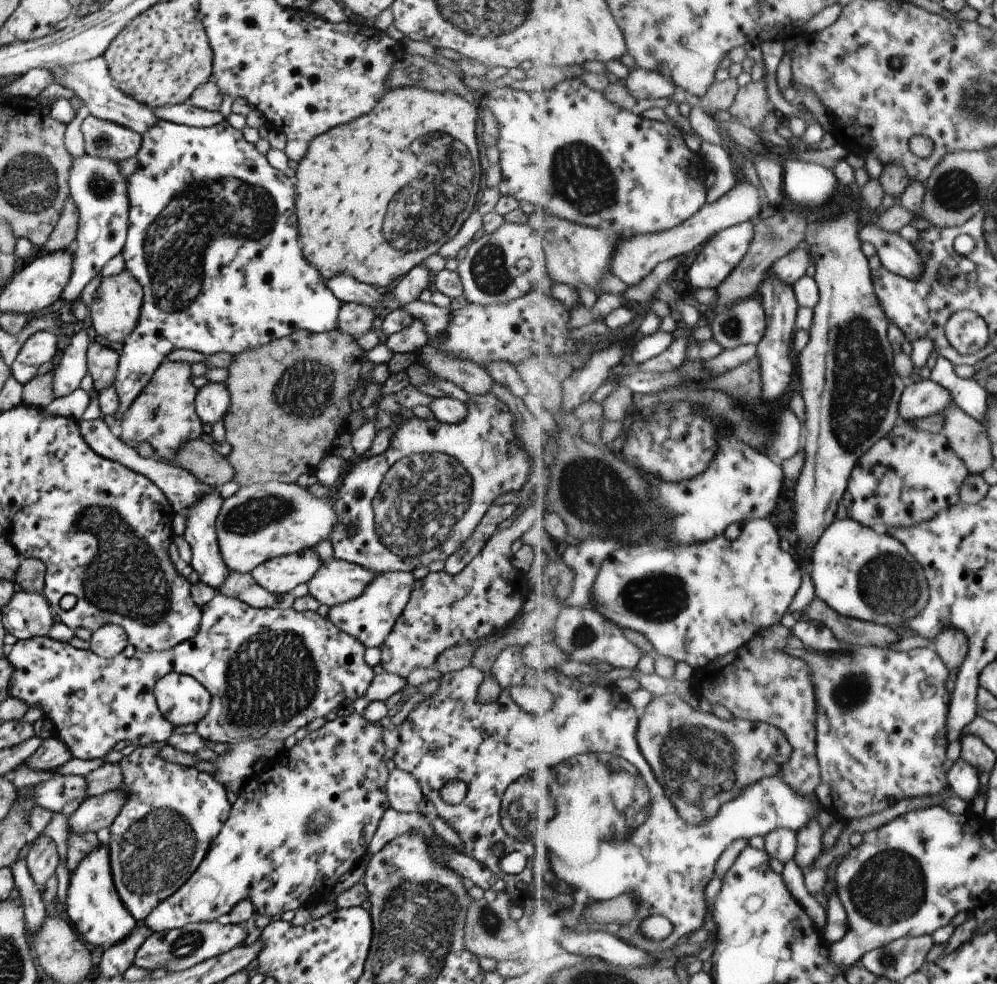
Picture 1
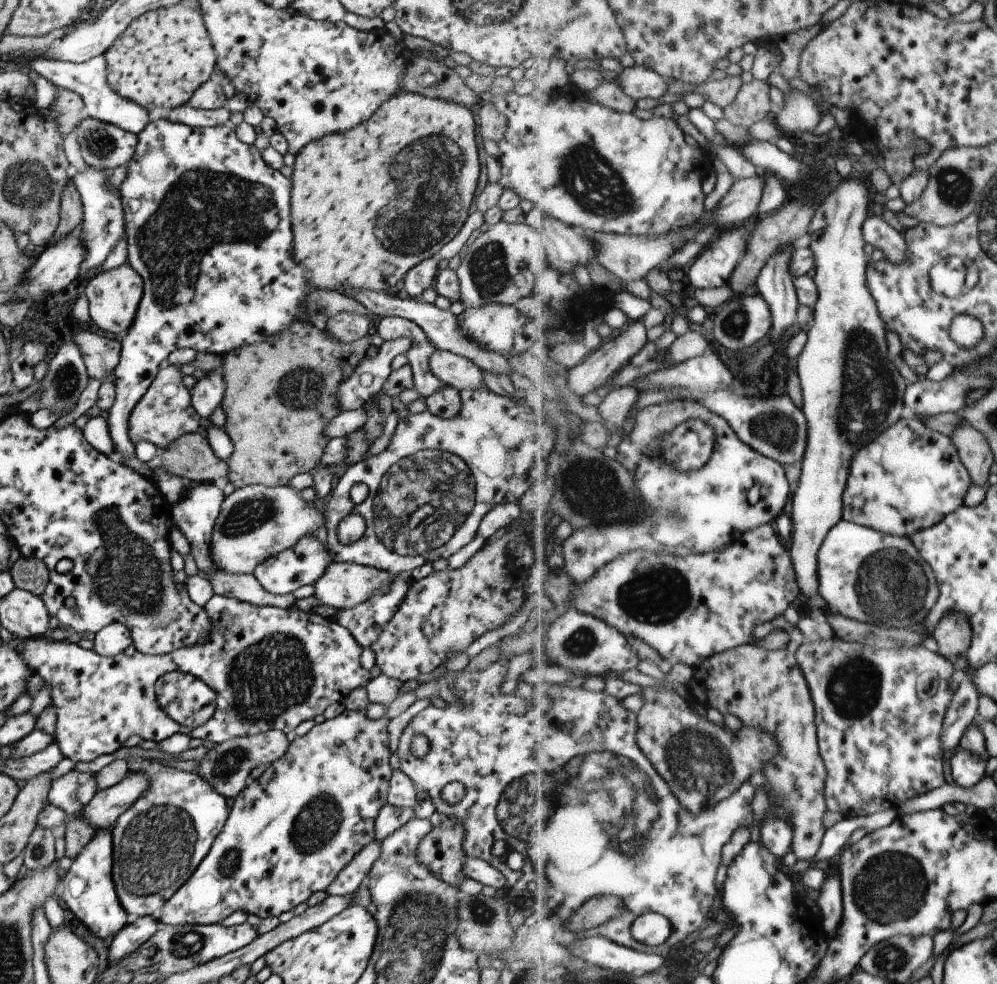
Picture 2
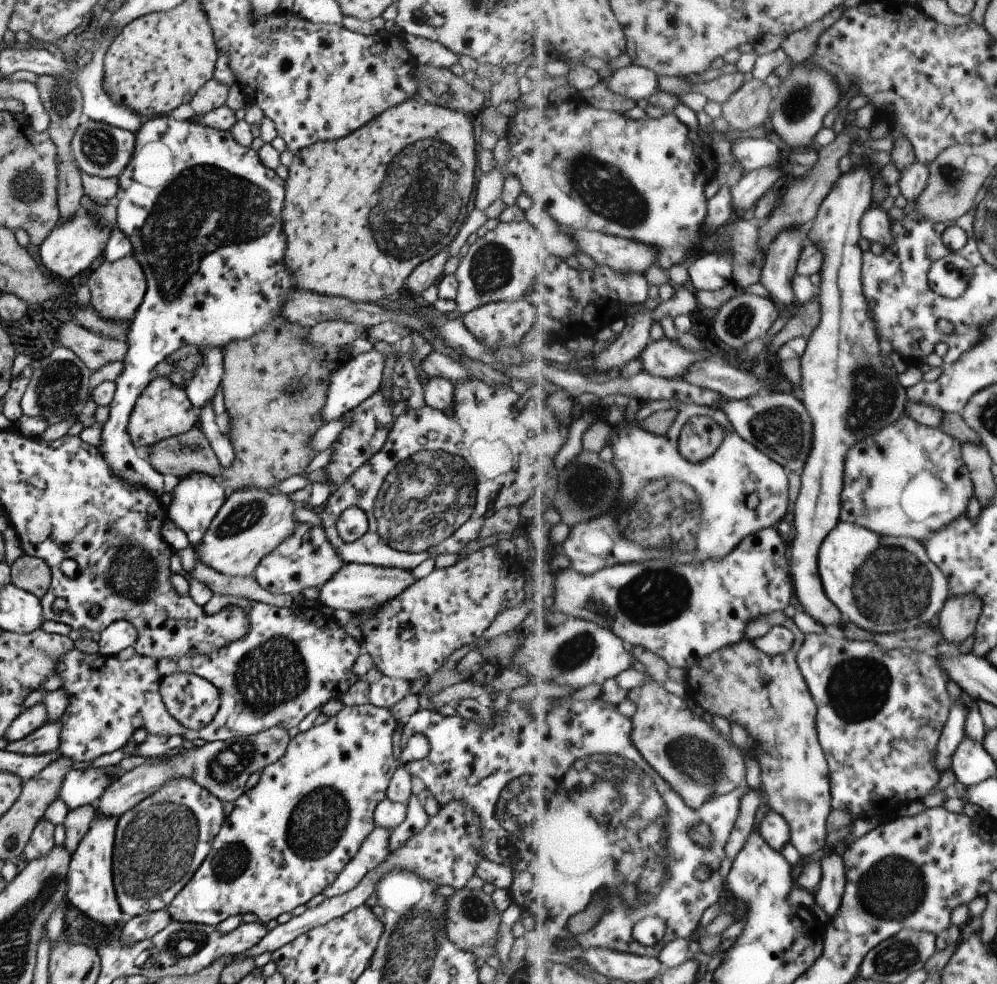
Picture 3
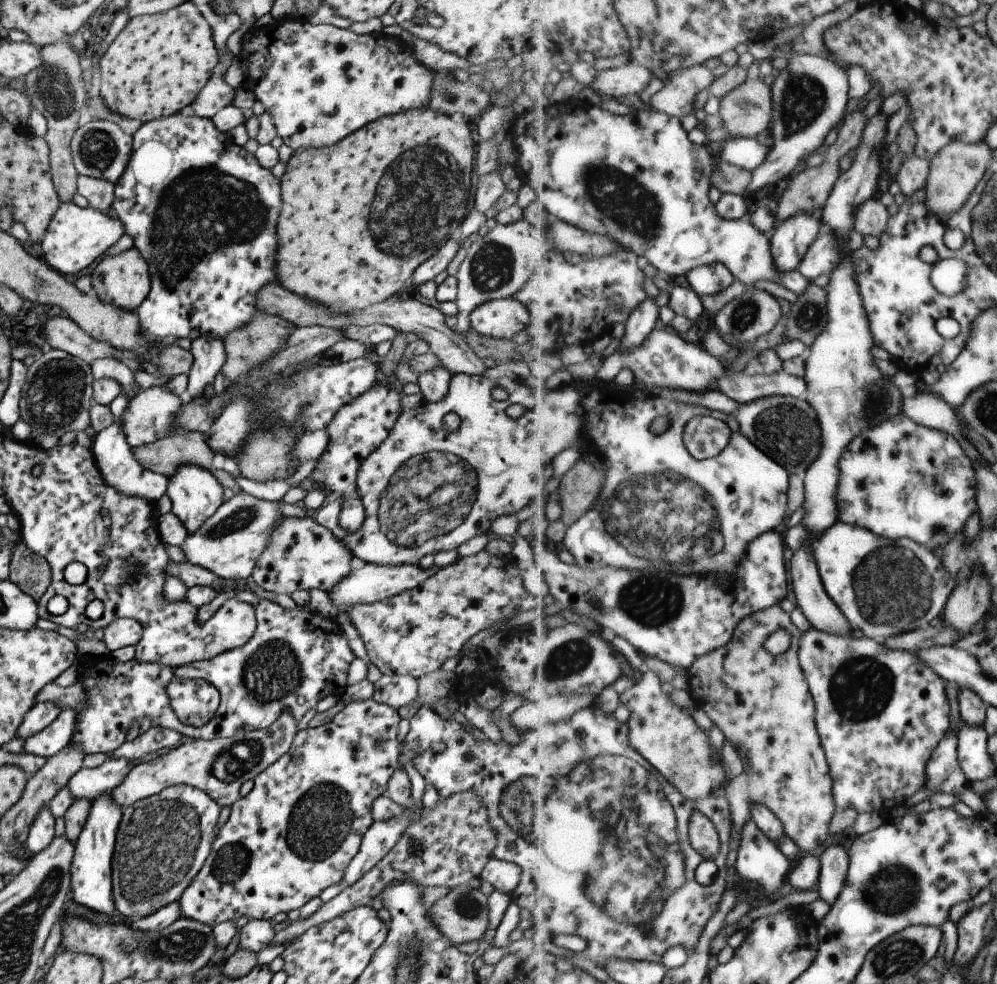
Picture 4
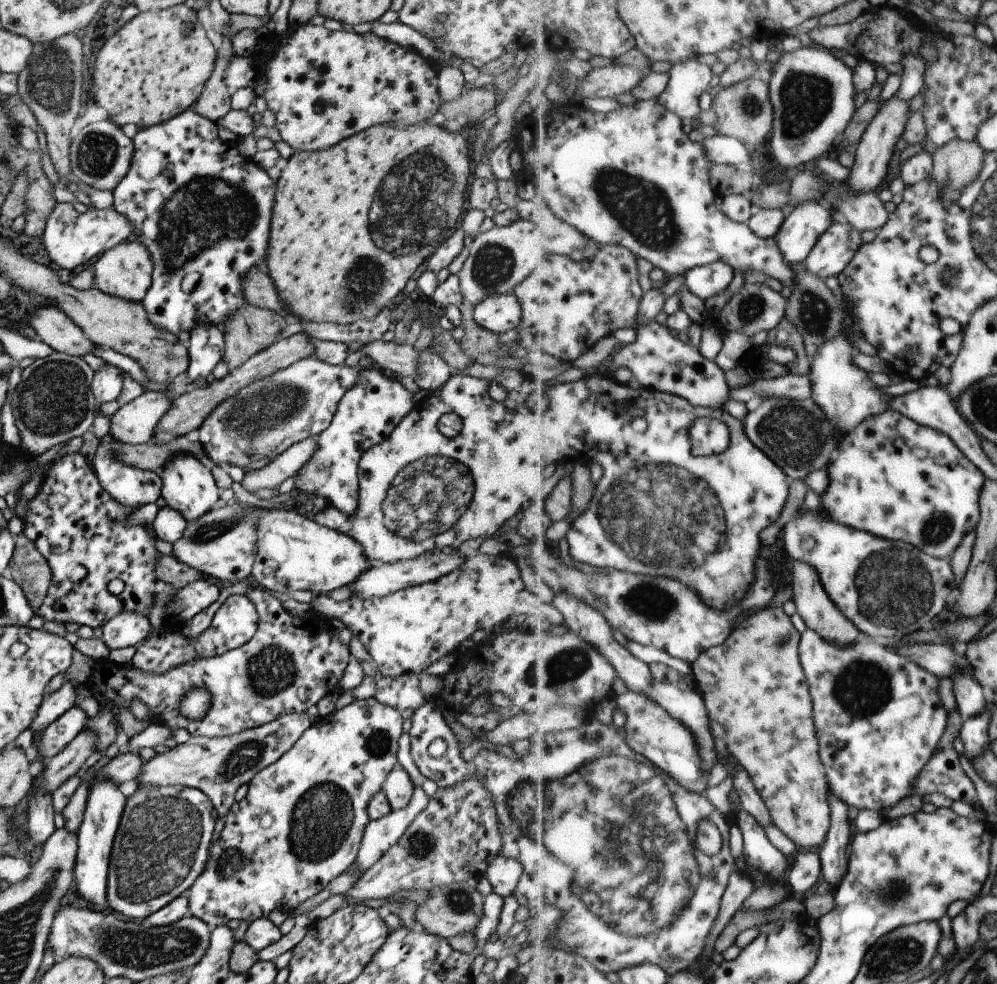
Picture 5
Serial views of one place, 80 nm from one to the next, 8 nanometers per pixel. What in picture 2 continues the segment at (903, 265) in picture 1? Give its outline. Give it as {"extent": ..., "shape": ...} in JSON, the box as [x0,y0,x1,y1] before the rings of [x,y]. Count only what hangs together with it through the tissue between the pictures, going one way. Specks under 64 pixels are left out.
{"extent":[862,215,907,262],"shape":[[[881,215],[867,217],[862,229],[866,242],[881,249],[883,256],[891,262],[906,261],[907,243],[905,237],[893,226],[889,226]]]}

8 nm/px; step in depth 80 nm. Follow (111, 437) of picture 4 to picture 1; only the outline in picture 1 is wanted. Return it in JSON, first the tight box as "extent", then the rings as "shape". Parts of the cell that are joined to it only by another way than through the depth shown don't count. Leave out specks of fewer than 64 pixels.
{"extent":[112,120,341,423],"shape":[[[156,120],[142,135],[141,142],[135,154],[138,164],[126,177],[127,194],[129,199],[128,225],[126,239],[120,250],[124,260],[124,269],[142,286],[142,303],[138,312],[136,324],[121,341],[118,352],[118,365],[112,387],[118,398],[118,407],[113,418],[116,423],[128,409],[133,399],[143,390],[159,363],[172,350],[195,350],[203,355],[227,353],[236,355],[244,350],[261,346],[270,340],[290,335],[294,330],[308,330],[309,333],[320,333],[336,328],[336,320],[341,302],[338,301],[327,288],[319,273],[301,254],[296,229],[296,216],[294,213],[294,181],[289,179],[280,170],[275,170],[260,154],[254,144],[243,139],[240,130],[232,128],[226,120],[210,127],[188,127]]]}

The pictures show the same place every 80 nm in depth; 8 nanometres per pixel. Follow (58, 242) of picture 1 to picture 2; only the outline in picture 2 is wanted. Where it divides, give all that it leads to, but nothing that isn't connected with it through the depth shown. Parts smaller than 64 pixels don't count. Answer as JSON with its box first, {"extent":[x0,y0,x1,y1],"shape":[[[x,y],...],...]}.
{"extent":[49,173,82,243],"shape":[[[71,173],[68,175],[64,189],[60,194],[60,205],[58,210],[58,225],[49,243],[60,239],[71,232],[76,232],[82,219],[82,204],[71,180]]]}

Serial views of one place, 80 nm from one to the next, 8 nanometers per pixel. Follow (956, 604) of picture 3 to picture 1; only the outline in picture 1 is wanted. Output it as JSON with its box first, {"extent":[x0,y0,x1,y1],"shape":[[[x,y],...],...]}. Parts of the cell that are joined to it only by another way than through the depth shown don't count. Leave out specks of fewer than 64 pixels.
{"extent":[933,628,970,671],"shape":[[[957,628],[947,629],[939,633],[933,642],[938,655],[951,671],[953,668],[960,668],[965,662],[970,645],[965,631]]]}

